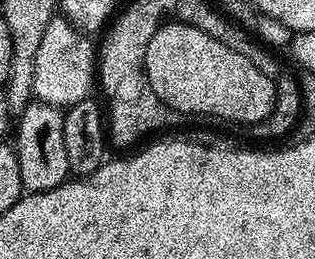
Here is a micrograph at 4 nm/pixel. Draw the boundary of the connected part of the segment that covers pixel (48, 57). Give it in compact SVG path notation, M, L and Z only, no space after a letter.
M54 17L36 52L33 97L37 101L69 108L91 97L90 89L96 86L96 46L90 42L93 41L75 30L65 18Z

